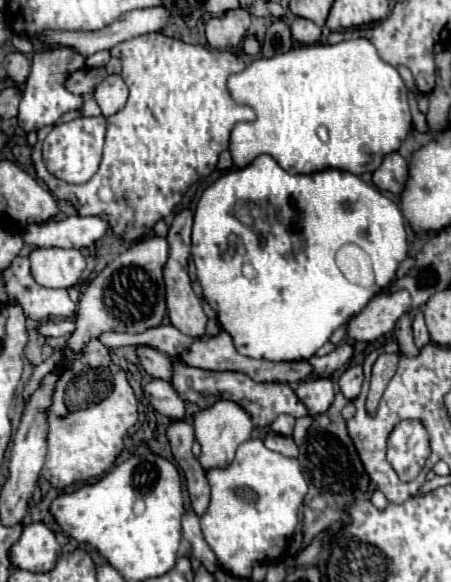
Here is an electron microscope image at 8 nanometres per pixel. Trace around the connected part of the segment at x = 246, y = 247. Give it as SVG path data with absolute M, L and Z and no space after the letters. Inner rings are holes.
M259 155L251 165L247 165L245 169L231 169L229 173L225 173L217 183L213 183L211 187L205 189L205 193L201 195L197 209L195 209L195 221L193 221L193 261L197 267L197 279L203 287L203 295L209 301L209 305L215 309L223 329L233 337L233 343L237 347L237 351L243 351L243 355L251 355L255 359L271 359L271 361L295 361L295 359L311 359L315 355L315 351L329 341L331 333L347 323L353 315L357 315L367 301L377 293L371 289L359 289L359 293L351 293L351 283L345 281L345 277L341 275L341 271L335 265L335 251L343 245L343 243L357 243L365 249L365 253L373 259L373 271L375 271L375 289L383 289L387 287L393 277L397 267L401 265L401 261L405 261L407 257L407 233L405 233L405 223L403 223L403 215L397 207L395 201L391 201L389 197L385 197L377 187L367 185L365 181L361 181L359 176L353 175L341 169L323 169L311 175L291 175L287 171L283 171L277 161L269 155ZM295 211L295 225L299 227L299 233L303 237L303 251L299 251L299 255L295 255L295 225L291 221L291 213ZM295 259L303 265L305 271L295 271ZM353 297L361 297L365 301L355 301Z

